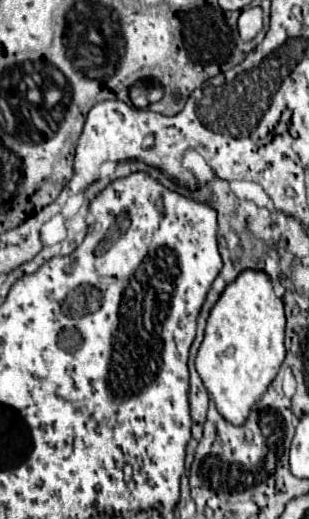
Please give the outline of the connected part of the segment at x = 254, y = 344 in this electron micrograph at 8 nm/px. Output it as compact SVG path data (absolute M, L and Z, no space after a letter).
M245 269L225 287L207 319L205 339L195 367L219 413L233 425L241 425L253 403L261 399L285 359L285 305L273 291L265 271Z

